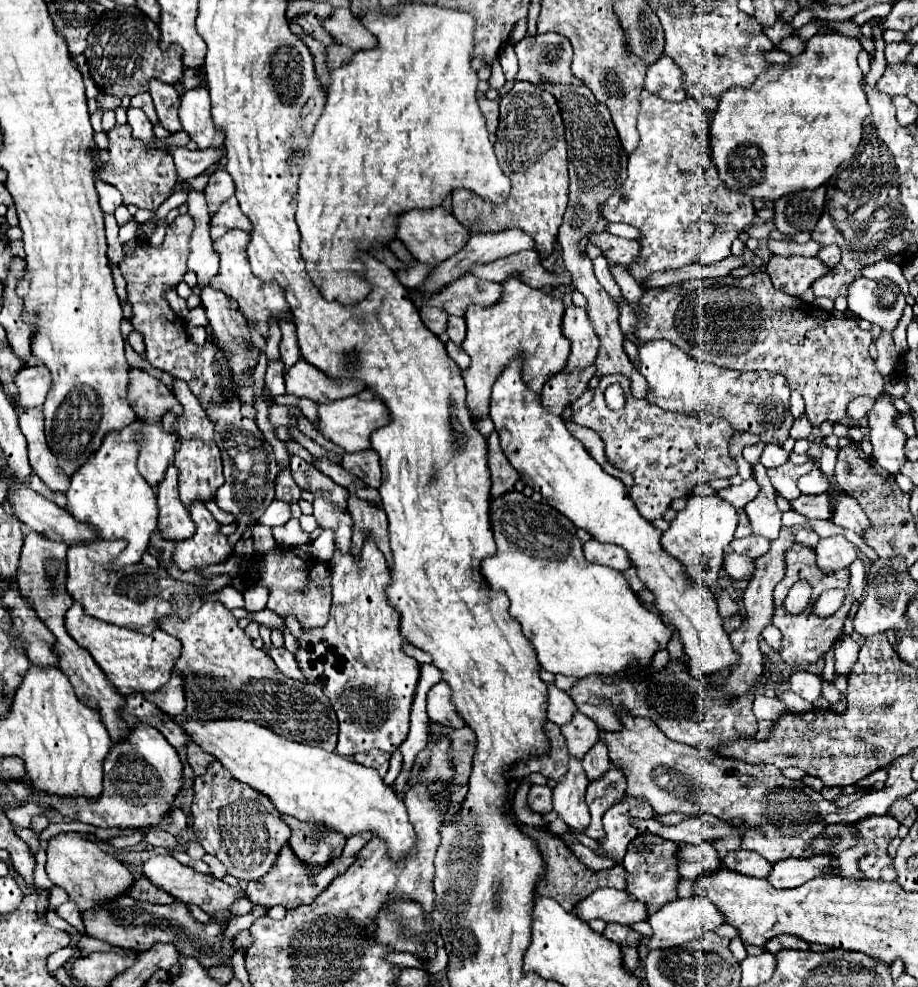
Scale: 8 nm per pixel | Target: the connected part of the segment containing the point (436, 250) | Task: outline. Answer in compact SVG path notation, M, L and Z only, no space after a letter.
M434 206L430 210L416 208L402 212L396 222L396 238L404 242L404 246L416 260L436 266L438 262L454 256L466 244L466 238L470 238L470 234L464 226L460 226L460 222L454 218L452 212L448 212L442 206Z

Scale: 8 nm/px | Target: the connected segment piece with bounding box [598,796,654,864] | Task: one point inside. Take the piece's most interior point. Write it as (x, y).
(617, 831)

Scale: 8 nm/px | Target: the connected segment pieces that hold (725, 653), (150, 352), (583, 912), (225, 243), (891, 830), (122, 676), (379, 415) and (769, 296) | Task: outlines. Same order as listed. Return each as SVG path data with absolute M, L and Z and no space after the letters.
M516 354L506 364L492 386L490 400L490 418L500 436L500 446L522 482L540 492L550 506L570 518L578 528L584 528L592 538L626 548L632 564L638 568L640 580L656 594L654 606L678 628L684 652L690 658L690 670L696 678L732 668L734 662L738 662L738 654L734 654L728 634L722 630L714 594L706 586L694 588L686 582L684 566L664 552L658 542L662 532L638 514L622 480L606 474L584 444L568 432L562 418L546 410L542 396L526 386L522 362L524 356Z
M180 214L166 228L166 238L160 246L152 246L140 238L130 240L128 246L132 248L132 254L126 254L122 260L122 276L128 282L128 294L132 304L132 326L136 332L144 336L148 362L154 368L170 372L174 378L186 380L188 386L198 396L200 404L206 408L212 404L238 400L242 390L242 380L236 382L232 372L224 372L218 360L220 350L216 348L216 344L206 342L198 346L188 338L184 322L174 314L174 310L170 308L164 296L164 292L168 288L178 286L186 274L186 268L188 268L186 260L190 254L188 242L190 242L192 228L194 228L192 218L188 214Z
M600 888L576 904L576 916L584 922L602 918L604 922L632 924L644 920L646 912L642 902L634 902L630 894L614 888Z
M236 228L228 230L222 238L214 240L214 250L220 256L220 272L210 280L210 286L214 290L224 292L230 300L234 300L238 304L238 310L248 320L256 320L262 334L268 336L268 318L270 316L280 318L288 310L288 304L284 300L282 288L276 282L264 282L252 274L250 264L246 262L246 242L248 240L250 240L250 234L244 230L236 230Z
M882 814L882 816L866 816L866 818L862 818L862 820L856 820L856 822L852 822L852 826L854 826L854 830L858 830L858 834L856 834L856 844L852 846L852 848L848 848L848 850L844 850L844 852L836 852L836 854L832 854L832 868L834 868L834 874L836 876L840 876L840 878L852 878L852 880L882 880L882 882L896 882L896 870L894 870L894 860L888 856L888 844L890 844L890 840L894 840L896 836L898 836L898 820L894 818L894 816L890 816L890 814Z
M74 602L74 606L70 606L70 610L66 612L66 630L70 630L70 636L80 646L86 646L86 650L90 650L92 658L98 662L98 666L102 666L108 682L122 696L130 696L134 692L158 692L162 684L168 682L174 662L178 660L182 650L182 642L160 628L156 628L148 636L128 628L118 628L98 618L86 616L78 602Z
M364 390L344 400L334 400L330 404L318 404L318 420L312 424L324 438L332 440L346 452L360 452L360 450L370 448L370 434L378 426L384 426L384 422L386 422L386 406L382 406L382 402L374 398L374 394L366 394Z
M756 270L746 278L714 278L714 280L688 280L674 286L650 288L644 292L638 306L638 322L634 336L640 342L670 340L680 350L688 352L700 362L748 370L772 370L786 376L788 386L798 390L806 402L806 416L814 428L822 422L838 422L846 416L846 404L858 396L878 398L884 392L884 378L874 366L870 356L872 334L858 328L856 322L836 318L826 310L802 302L800 298L774 290L770 276Z

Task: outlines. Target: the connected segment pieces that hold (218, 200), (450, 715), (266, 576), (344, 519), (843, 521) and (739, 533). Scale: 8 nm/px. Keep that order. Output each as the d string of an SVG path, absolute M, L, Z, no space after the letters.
M216 170L210 176L204 194L206 194L208 210L210 210L210 216L212 216L224 200L228 200L230 196L234 196L234 182L232 182L228 170Z
M438 682L428 692L428 716L432 722L450 726L450 728L462 728L464 720L458 714L454 702L452 702L452 688L448 682Z
M272 548L266 554L258 556L254 562L260 568L256 580L270 590L268 610L276 612L280 618L294 616L300 622L302 630L326 626L332 606L332 570L328 562L314 558L304 560L286 548Z
M316 490L314 494L314 518L322 528L332 528L336 532L336 546L340 550L350 550L352 518L346 510L340 510L330 502L330 492Z
M832 486L828 488L828 494L830 494L830 506L832 506L832 518L830 520L834 524L848 528L848 530L854 530L858 536L862 536L862 532L868 526L868 518L862 512L862 508L858 506L858 502L848 494L834 490Z
M742 508L736 510L738 512L738 528L736 528L736 538L742 538L742 536L748 536L750 534L750 524L748 524L748 516Z

